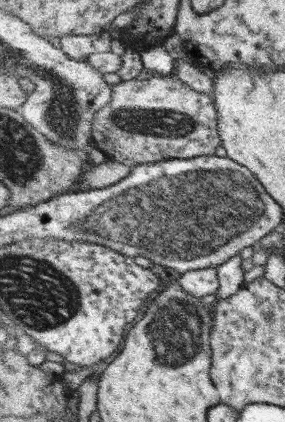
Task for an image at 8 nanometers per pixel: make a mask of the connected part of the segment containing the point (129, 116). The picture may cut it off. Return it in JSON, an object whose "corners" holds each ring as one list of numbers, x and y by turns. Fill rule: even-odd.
{"corners":[[174,75,154,76,149,80,120,81,112,85,112,89,112,102,97,111,92,124,92,138,96,141,96,148,103,151,108,159,134,167,167,159,211,156,222,146,219,112,213,93,197,92]]}

